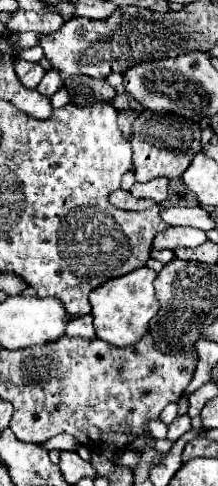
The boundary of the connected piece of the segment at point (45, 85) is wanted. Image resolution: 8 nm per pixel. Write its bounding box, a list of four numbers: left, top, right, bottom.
[38,69,62,97]

